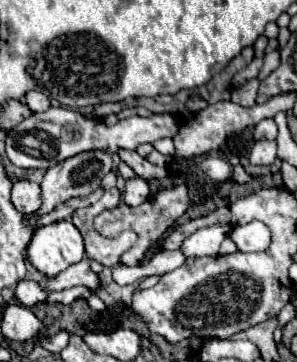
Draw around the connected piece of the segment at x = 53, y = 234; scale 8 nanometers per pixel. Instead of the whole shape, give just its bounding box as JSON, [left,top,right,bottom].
[27,220,83,276]

